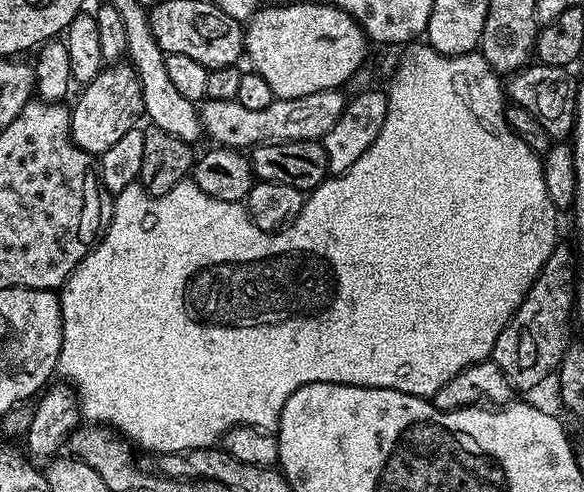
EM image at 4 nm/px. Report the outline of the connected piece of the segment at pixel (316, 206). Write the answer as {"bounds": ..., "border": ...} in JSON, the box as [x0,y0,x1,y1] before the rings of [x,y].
{"bounds":[56,46,560,454],"border":[[[416,46],[416,84],[402,84],[398,112],[394,112],[394,116],[384,118],[384,126],[380,126],[380,134],[376,134],[376,142],[372,142],[372,146],[368,146],[368,150],[364,150],[364,154],[360,154],[360,158],[356,158],[356,162],[352,162],[352,166],[346,172],[346,196],[316,196],[310,192],[302,201],[300,214],[291,224],[287,224],[281,232],[260,230],[260,226],[256,226],[250,221],[250,216],[241,203],[233,204],[232,202],[212,198],[208,194],[204,194],[204,190],[200,190],[200,186],[196,186],[193,179],[190,178],[172,186],[172,190],[168,190],[168,194],[153,198],[146,193],[141,183],[128,186],[128,190],[117,192],[113,197],[114,213],[110,219],[108,230],[100,237],[98,243],[91,248],[90,253],[76,266],[74,273],[60,289],[62,345],[60,346],[60,358],[58,359],[56,372],[65,383],[73,387],[80,401],[81,415],[85,419],[86,416],[90,419],[87,421],[97,422],[99,425],[113,428],[115,432],[125,436],[137,447],[139,444],[140,447],[154,452],[153,454],[187,452],[193,448],[215,447],[226,435],[226,431],[236,426],[253,424],[255,428],[263,430],[277,429],[278,420],[282,417],[282,411],[288,402],[288,398],[296,390],[300,390],[300,386],[308,386],[309,384],[351,384],[361,388],[391,388],[409,396],[432,398],[436,394],[436,390],[440,390],[440,386],[452,382],[452,378],[456,378],[456,374],[460,374],[460,370],[464,370],[473,364],[480,364],[487,359],[493,353],[496,338],[500,338],[504,326],[520,306],[524,294],[528,294],[536,274],[540,274],[544,262],[548,262],[548,254],[552,254],[554,245],[559,243],[560,240],[560,236],[558,236],[558,215],[560,215],[560,212],[552,202],[552,198],[548,198],[548,186],[544,186],[544,174],[542,173],[542,161],[539,153],[533,152],[528,146],[524,146],[524,142],[520,142],[520,138],[516,138],[516,134],[508,126],[506,121],[508,104],[504,99],[503,85],[501,83],[498,85],[498,80],[500,80],[499,73],[491,68],[489,62],[483,58],[481,51],[475,50],[463,56],[445,56],[432,47]]]}

